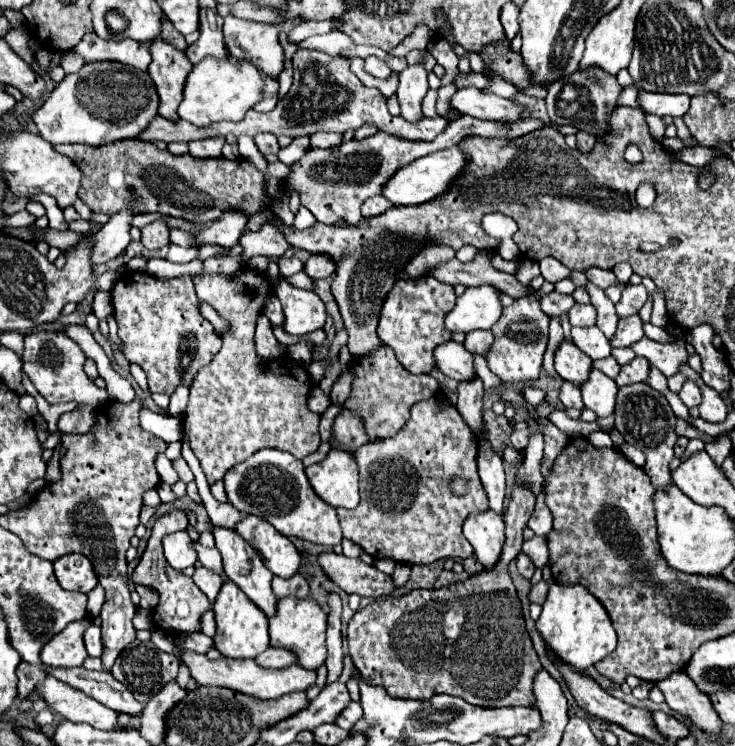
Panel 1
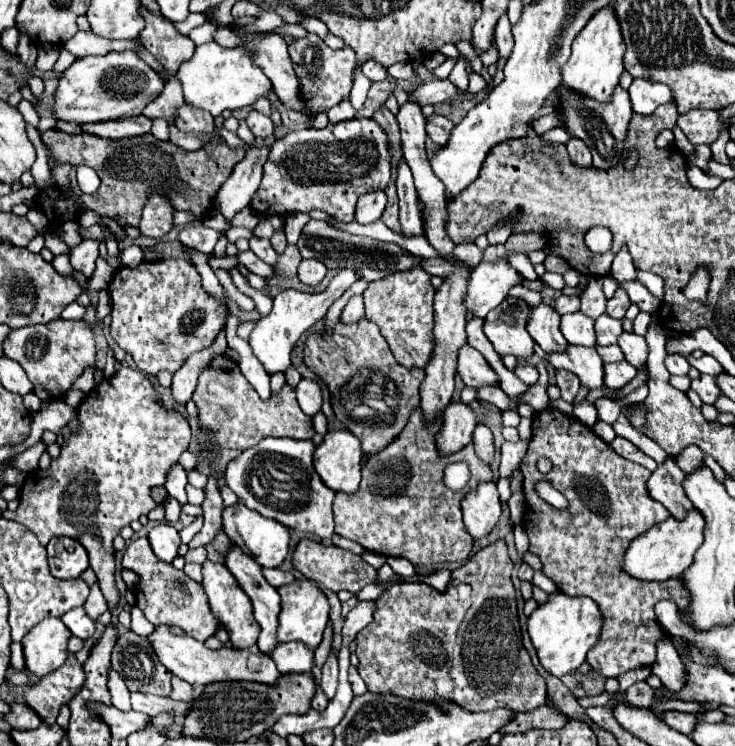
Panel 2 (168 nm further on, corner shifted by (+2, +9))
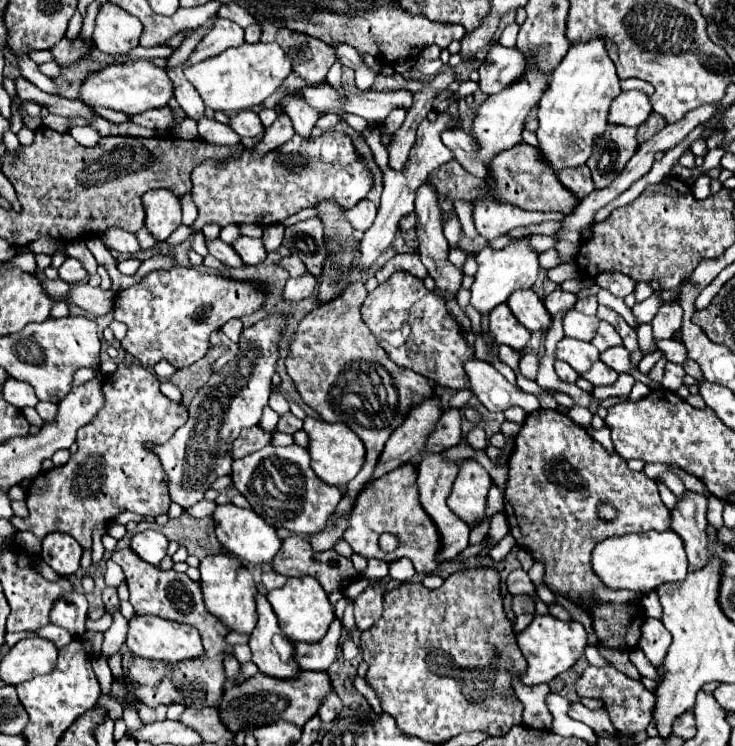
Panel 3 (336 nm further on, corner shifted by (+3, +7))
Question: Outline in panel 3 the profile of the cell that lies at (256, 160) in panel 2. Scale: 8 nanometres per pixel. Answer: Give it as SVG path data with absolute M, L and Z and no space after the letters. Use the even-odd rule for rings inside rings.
M281 113L281 115L275 119L275 123L273 123L269 129L265 129L263 141L257 143L257 145L253 147L253 151L257 151L257 153L269 153L269 151L281 147L283 143L287 143L293 135L295 135L295 133L293 133L293 125L291 125L289 115L287 115L287 113Z

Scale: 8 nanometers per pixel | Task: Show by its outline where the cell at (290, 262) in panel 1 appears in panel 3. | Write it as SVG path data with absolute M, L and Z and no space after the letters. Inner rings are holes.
M237 237L231 247L237 251L237 255L243 259L247 265L257 265L267 257L267 251L263 247L261 239L251 239L251 237Z

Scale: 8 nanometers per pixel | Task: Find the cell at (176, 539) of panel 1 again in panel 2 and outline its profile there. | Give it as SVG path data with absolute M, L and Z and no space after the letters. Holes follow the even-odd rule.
M156 523L148 531L148 539L156 557L166 563L172 563L172 559L178 555L178 547L182 545L178 529L170 523Z

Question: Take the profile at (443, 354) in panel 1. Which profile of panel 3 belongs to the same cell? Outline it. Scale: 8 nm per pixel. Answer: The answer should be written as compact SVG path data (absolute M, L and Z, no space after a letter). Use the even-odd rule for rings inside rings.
M473 359L465 363L465 371L471 381L471 391L489 411L505 411L513 405L525 409L525 413L539 409L539 401L535 395L525 393L519 387L511 385L489 363Z

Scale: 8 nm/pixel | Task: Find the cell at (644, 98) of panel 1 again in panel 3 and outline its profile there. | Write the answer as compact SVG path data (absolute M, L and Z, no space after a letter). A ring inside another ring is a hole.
M621 91L609 107L609 125L639 127L651 115L649 97L641 91Z

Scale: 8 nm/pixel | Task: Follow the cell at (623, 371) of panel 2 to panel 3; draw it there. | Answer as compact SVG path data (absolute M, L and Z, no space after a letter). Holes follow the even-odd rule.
M597 361L585 375L581 375L583 379L587 379L589 383L593 383L595 387L599 385L613 385L617 381L617 373L613 369L609 369L603 361Z

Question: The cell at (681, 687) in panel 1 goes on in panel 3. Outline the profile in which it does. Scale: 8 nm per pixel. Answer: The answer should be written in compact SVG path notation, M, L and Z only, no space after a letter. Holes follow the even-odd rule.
M647 617L641 625L641 639L639 639L639 647L643 649L647 659L653 665L659 665L663 661L669 645L671 645L671 633L663 627L663 623L659 619Z

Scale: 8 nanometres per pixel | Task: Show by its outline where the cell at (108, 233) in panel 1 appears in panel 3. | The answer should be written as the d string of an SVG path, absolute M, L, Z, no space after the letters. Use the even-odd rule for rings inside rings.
M67 257L65 259L65 263L59 267L59 279L63 279L63 281L67 281L67 283L79 283L81 279L85 279L87 277L87 271L83 269L83 265L77 261L77 259L73 259L73 257Z

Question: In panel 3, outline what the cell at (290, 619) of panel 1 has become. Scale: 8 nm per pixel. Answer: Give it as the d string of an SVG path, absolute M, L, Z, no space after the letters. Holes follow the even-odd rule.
M299 577L299 579L287 579L287 583L279 589L273 589L267 593L269 603L273 605L273 611L279 619L279 627L283 635L293 643L315 643L321 641L333 623L333 605L329 603L329 597L325 589L319 585L313 577Z

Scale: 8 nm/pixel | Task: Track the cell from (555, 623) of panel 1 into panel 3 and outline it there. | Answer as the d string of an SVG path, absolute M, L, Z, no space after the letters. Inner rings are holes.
M537 615L529 623L529 627L517 635L517 645L527 661L527 669L521 675L521 681L525 685L539 685L539 683L549 683L553 677L567 671L583 655L587 645L587 633L583 625L577 621L565 623L551 615Z

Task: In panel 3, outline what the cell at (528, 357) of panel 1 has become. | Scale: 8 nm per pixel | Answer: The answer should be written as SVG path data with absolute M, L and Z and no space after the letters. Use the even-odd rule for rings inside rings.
M505 303L497 305L491 311L491 335L495 337L495 343L509 345L511 349L523 349L525 343L529 341L531 333L515 319L515 315L509 311Z

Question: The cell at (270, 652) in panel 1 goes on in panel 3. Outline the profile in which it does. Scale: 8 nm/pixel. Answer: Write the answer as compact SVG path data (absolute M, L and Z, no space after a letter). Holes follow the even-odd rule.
M335 619L321 641L295 645L295 661L301 665L301 669L307 671L327 671L329 665L337 659L339 639L341 639L341 621Z

